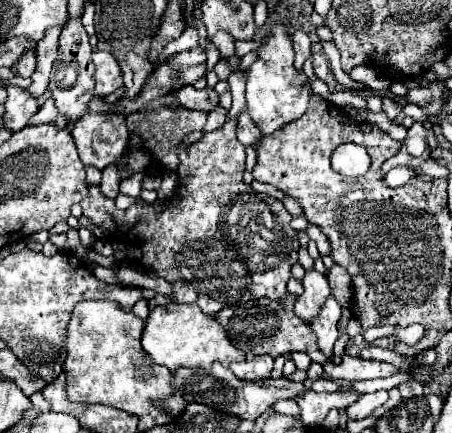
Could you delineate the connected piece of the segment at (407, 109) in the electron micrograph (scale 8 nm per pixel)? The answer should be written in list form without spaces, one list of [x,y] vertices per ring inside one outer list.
[[[407,103],[405,106],[403,106],[402,112],[406,116],[412,117],[414,119],[414,121],[422,122],[424,120],[428,120],[429,119],[429,114],[427,114],[425,111],[423,111],[416,104]]]

